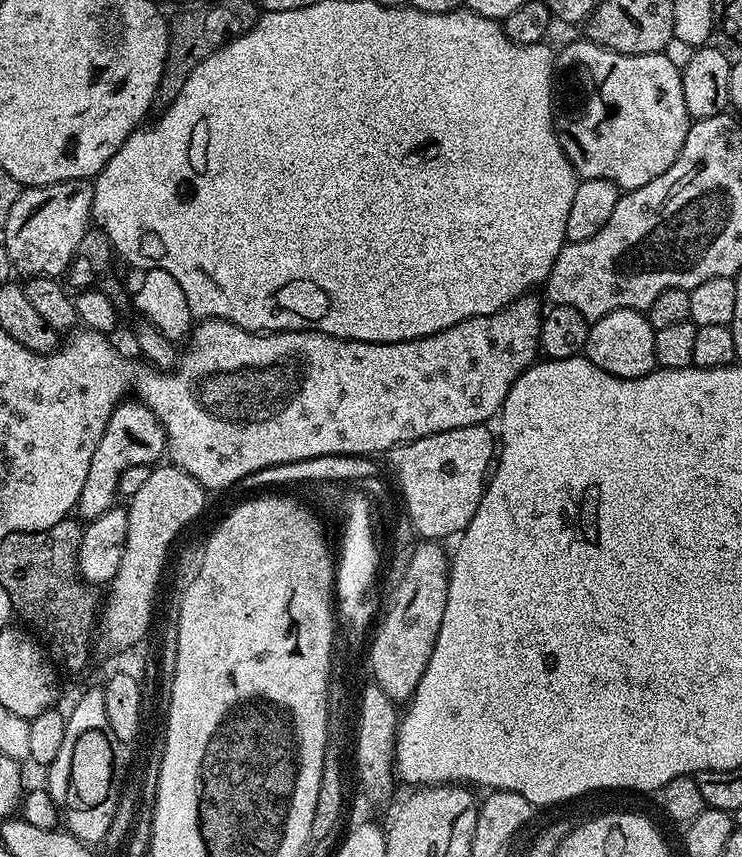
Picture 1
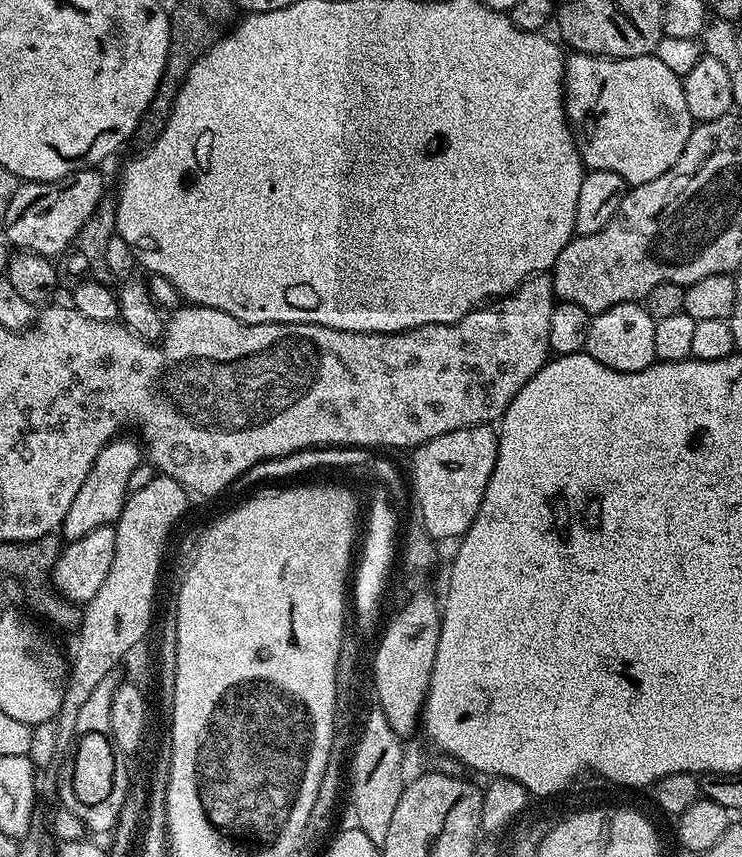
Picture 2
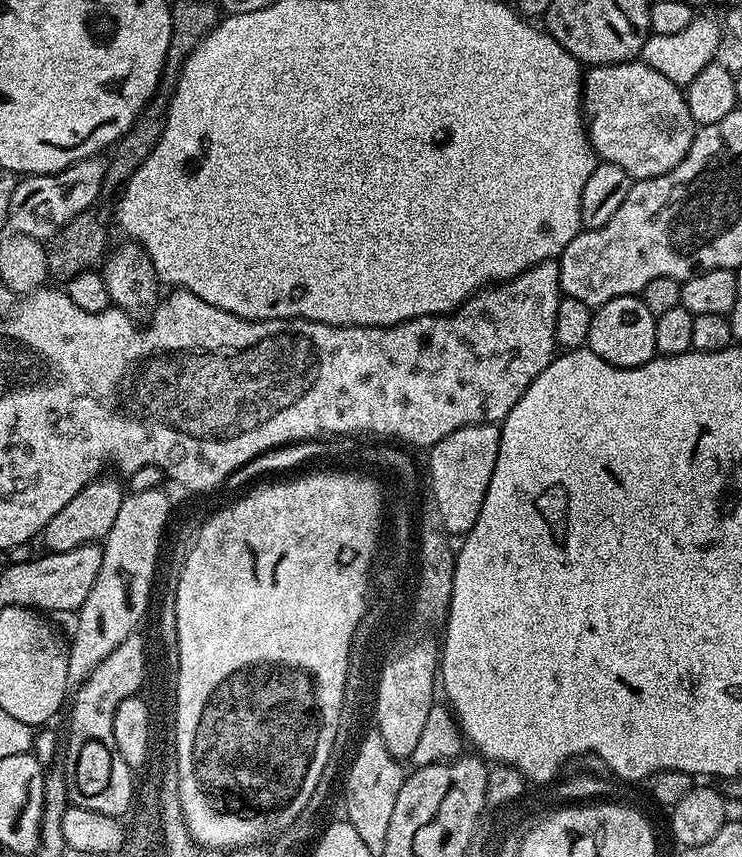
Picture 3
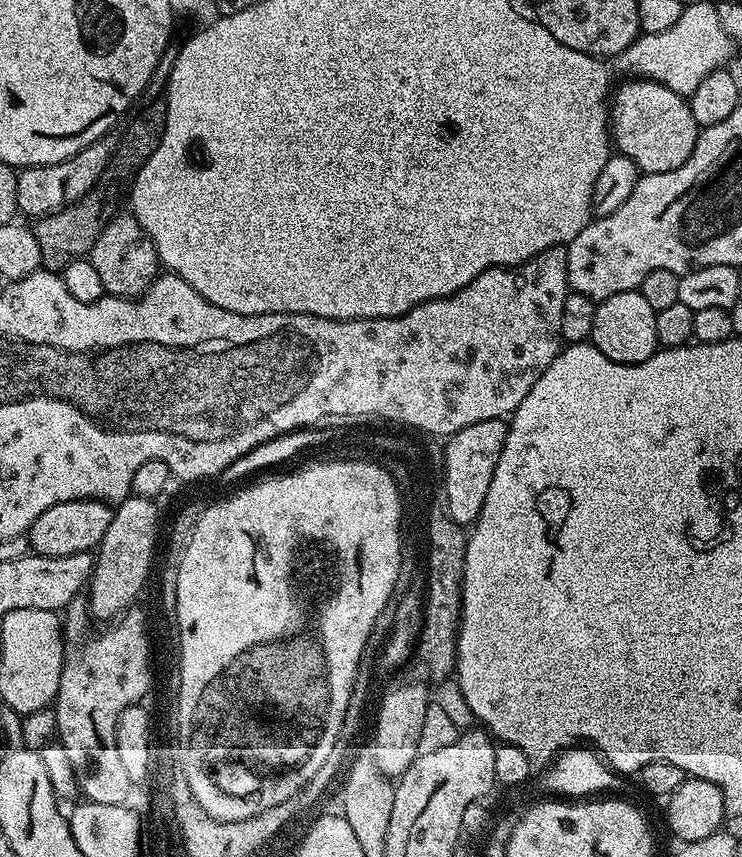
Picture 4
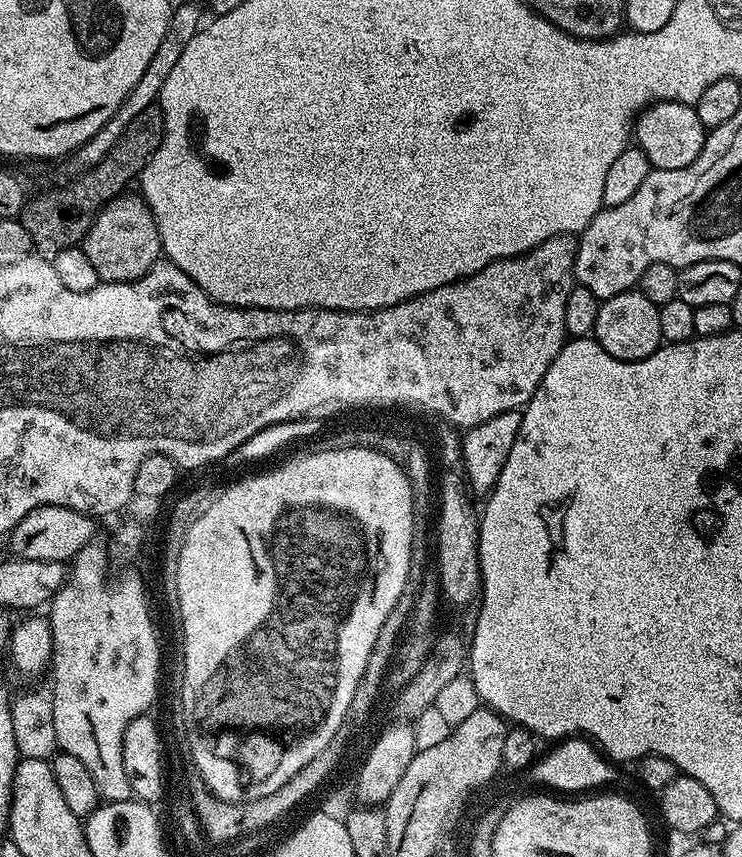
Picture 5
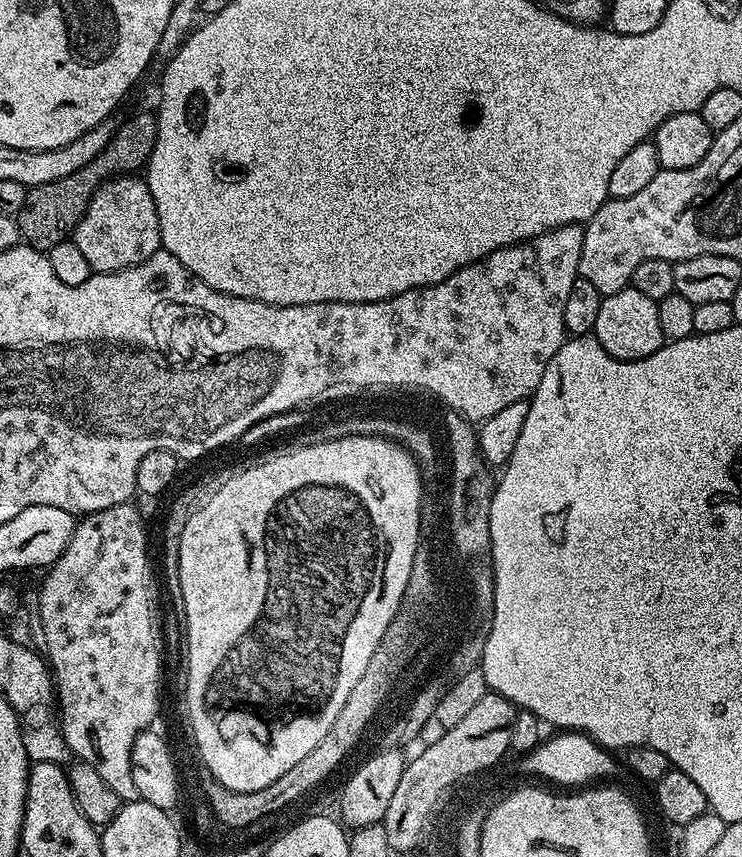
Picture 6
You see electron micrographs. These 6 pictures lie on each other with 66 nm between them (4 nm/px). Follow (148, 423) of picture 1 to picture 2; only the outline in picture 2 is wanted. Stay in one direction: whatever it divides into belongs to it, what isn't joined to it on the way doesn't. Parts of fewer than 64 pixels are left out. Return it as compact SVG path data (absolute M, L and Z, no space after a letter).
M117 438L110 441L98 454L90 474L86 474L86 482L82 482L82 490L78 490L74 502L70 502L70 510L66 510L66 518L62 525L62 536L65 541L86 538L90 530L98 530L107 524L115 525L119 520L124 502L130 495L127 486L130 474L133 474L135 468L142 463L141 441L124 439Z

